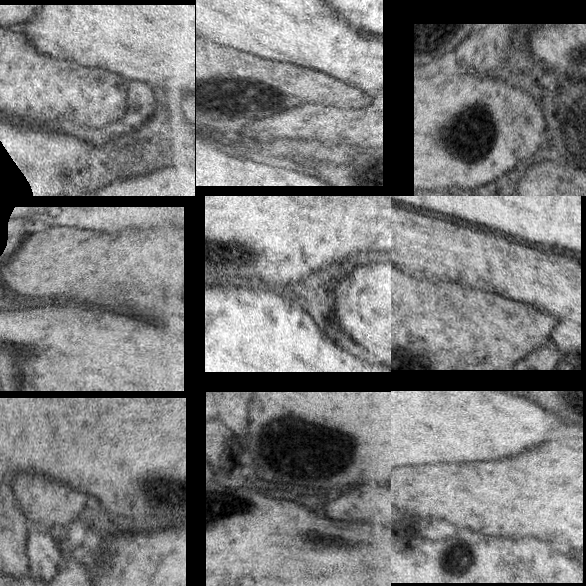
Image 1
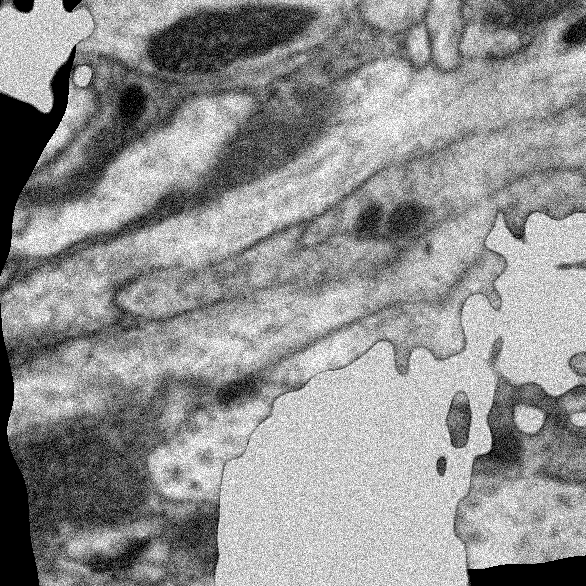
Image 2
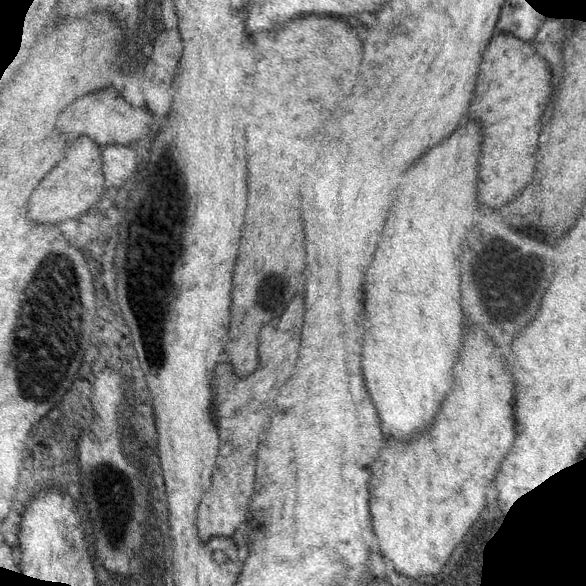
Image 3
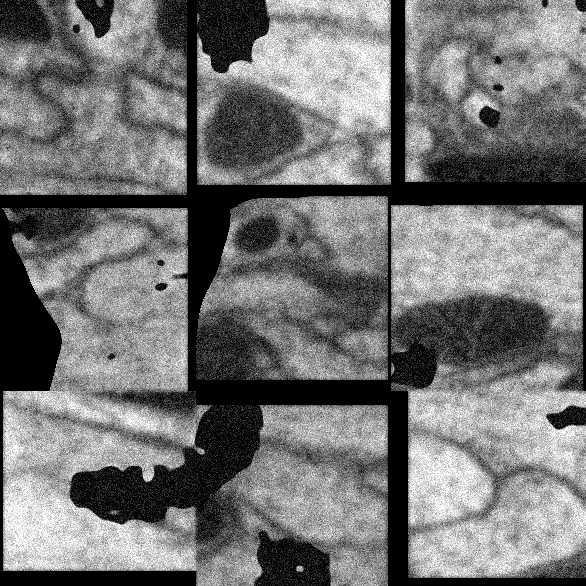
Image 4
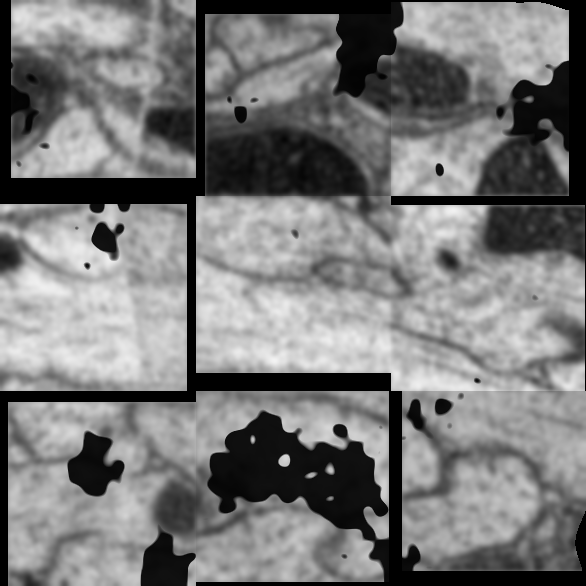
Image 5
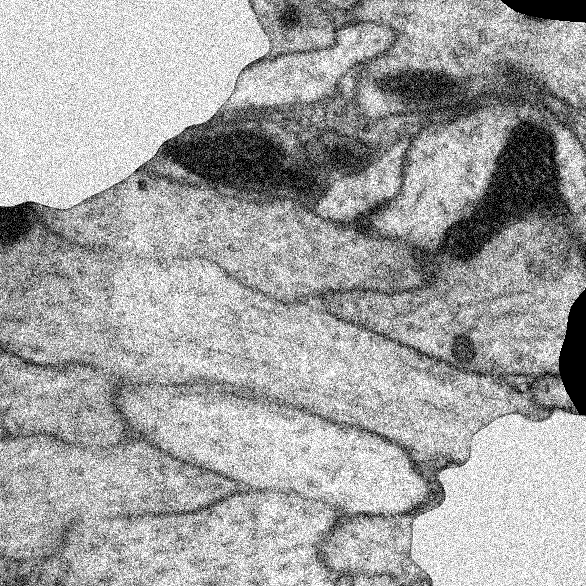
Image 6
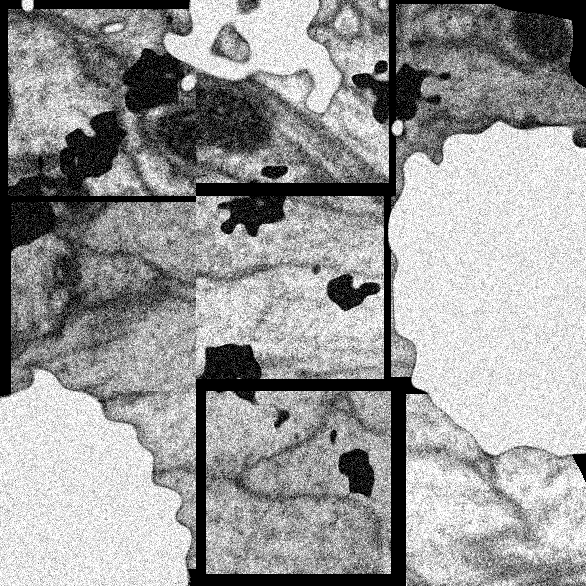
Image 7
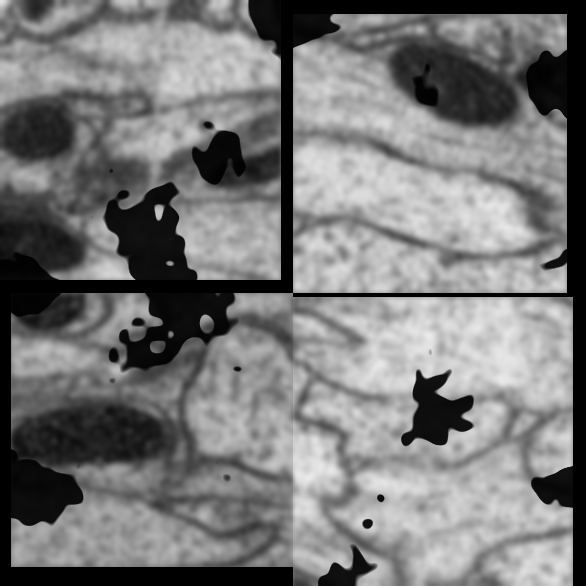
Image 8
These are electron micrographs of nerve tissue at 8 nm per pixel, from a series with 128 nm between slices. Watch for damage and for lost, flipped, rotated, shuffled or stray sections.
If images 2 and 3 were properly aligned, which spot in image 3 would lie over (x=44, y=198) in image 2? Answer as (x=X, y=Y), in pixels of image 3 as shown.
(x=124, y=541)

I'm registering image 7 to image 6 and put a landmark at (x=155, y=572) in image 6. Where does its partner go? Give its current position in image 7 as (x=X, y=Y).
(x=315, y=558)

